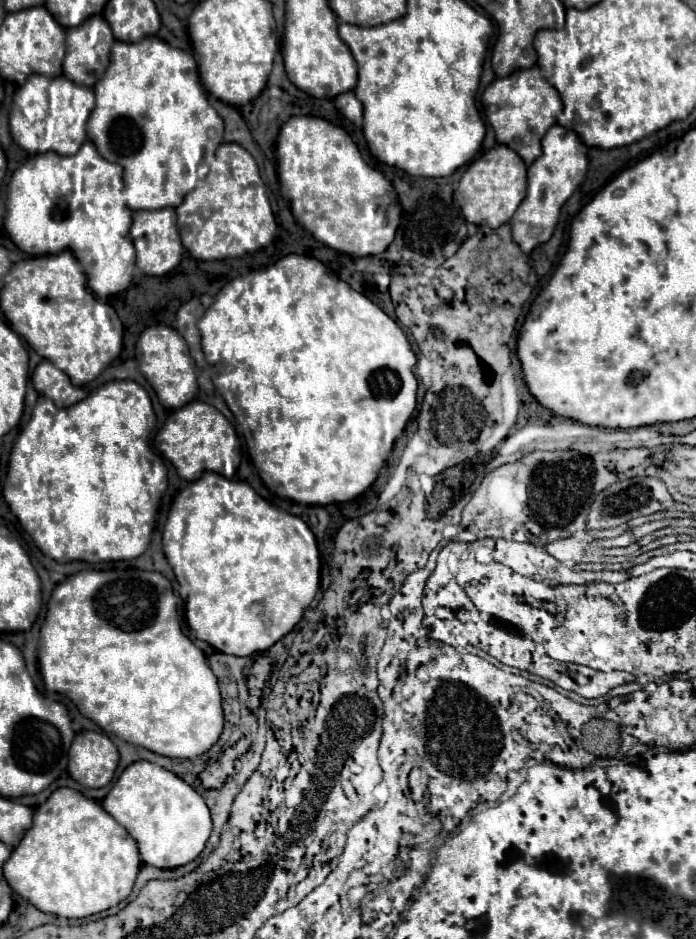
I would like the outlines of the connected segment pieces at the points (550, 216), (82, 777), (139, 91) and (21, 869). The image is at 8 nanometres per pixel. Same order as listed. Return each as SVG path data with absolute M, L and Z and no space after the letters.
M553 124L549 128L549 132L543 136L541 144L543 144L541 156L529 166L527 196L519 204L519 208L511 220L513 240L525 254L533 252L539 244L549 242L549 238L553 236L553 230L557 226L561 206L577 190L577 186L581 184L581 180L587 172L587 166L589 166L587 150L581 144L579 136L561 124Z
M83 730L69 748L69 774L85 788L101 788L111 782L119 764L115 744L103 734Z
M147 36L141 42L115 42L111 62L105 76L95 84L97 106L87 124L87 136L97 146L97 152L123 166L125 198L131 210L175 208L183 202L199 182L199 166L205 156L213 156L223 142L223 120L207 102L207 94L199 84L197 62L193 54L173 48L157 36Z
M57 788L33 816L33 826L3 866L9 886L41 912L85 918L117 906L135 884L141 866L137 842L97 800L73 788Z

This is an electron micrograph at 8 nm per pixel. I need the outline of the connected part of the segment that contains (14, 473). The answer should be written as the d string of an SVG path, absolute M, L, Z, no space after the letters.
M133 380L107 382L97 392L93 392L91 396L87 396L85 400L81 400L69 408L57 408L49 398L37 400L27 428L19 434L19 444L13 444L11 458L9 458L9 472L7 472L7 480L3 484L3 498L9 504L11 512L15 510L15 516L17 516L19 524L23 526L23 530L33 538L37 548L47 558L53 558L57 562L81 560L81 562L97 564L97 562L109 562L109 560L133 560L147 550L151 532L153 532L153 524L155 524L155 512L161 502L163 492L167 490L167 472L165 472L163 458L159 454L155 454L149 446L149 436L151 436L153 426L155 426L155 414L151 408L151 400L149 400L147 392Z

